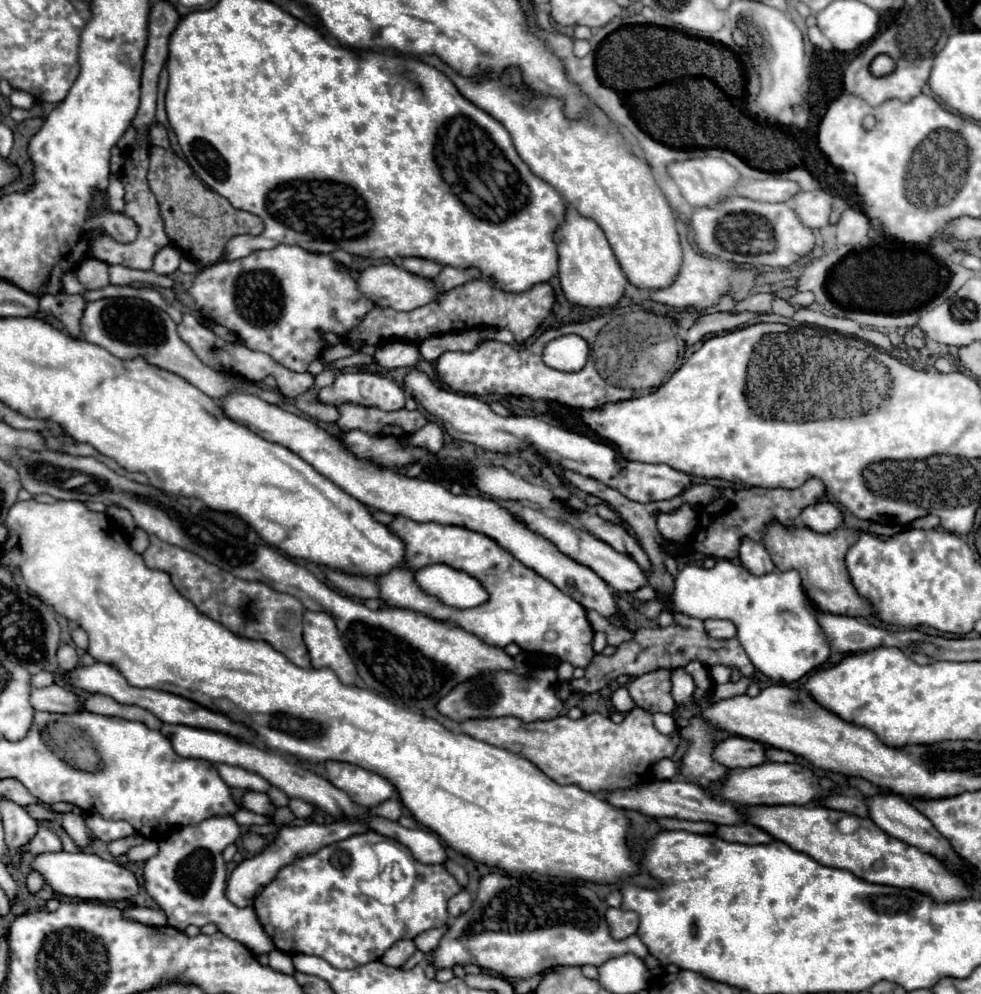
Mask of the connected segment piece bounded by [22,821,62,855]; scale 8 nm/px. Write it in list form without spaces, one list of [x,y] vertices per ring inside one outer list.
[[[38,821],[39,829],[36,836],[22,848],[22,853],[30,852],[32,854],[40,853],[55,853],[62,850],[62,844],[60,844],[60,838],[48,830],[43,824],[43,821]]]

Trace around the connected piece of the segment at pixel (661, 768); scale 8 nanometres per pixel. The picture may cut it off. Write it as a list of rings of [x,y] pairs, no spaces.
[[[670,758],[652,764],[652,778],[654,780],[670,780],[676,774],[676,764]]]

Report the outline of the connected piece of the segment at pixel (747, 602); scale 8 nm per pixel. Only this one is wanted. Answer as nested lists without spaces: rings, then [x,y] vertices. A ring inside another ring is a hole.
[[[718,560],[710,570],[686,566],[674,576],[674,590],[668,604],[672,610],[680,610],[698,620],[732,620],[738,630],[736,636],[756,670],[776,682],[796,682],[810,670],[822,666],[830,656],[830,646],[810,610],[814,604],[804,594],[796,570],[774,570],[764,576],[754,576],[730,560]]]

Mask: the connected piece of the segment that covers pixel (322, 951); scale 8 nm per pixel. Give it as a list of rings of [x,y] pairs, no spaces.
[[[374,830],[366,834],[356,834],[342,842],[320,848],[316,854],[308,854],[296,858],[292,864],[286,864],[278,870],[274,880],[262,890],[262,894],[254,900],[254,910],[258,920],[264,926],[264,932],[272,938],[274,946],[286,954],[312,954],[330,962],[334,968],[356,968],[368,964],[372,960],[380,960],[380,956],[398,940],[412,940],[418,934],[442,928],[448,924],[448,900],[458,894],[462,888],[456,878],[440,864],[426,866],[418,864],[418,878],[412,892],[398,906],[384,906],[378,900],[364,896],[358,890],[358,880],[372,880],[378,874],[380,862],[378,854],[372,850],[372,844],[388,842],[388,837],[376,834]]]

